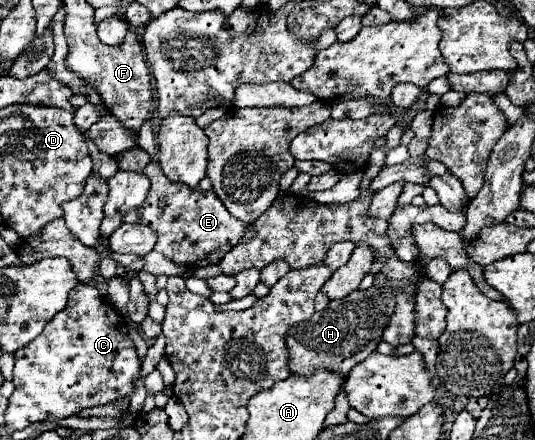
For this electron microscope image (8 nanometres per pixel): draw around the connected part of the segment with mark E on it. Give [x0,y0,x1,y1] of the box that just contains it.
[124,162,246,268]

